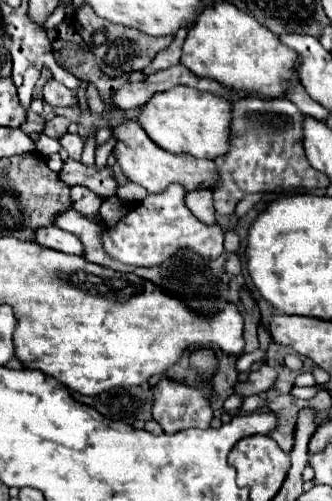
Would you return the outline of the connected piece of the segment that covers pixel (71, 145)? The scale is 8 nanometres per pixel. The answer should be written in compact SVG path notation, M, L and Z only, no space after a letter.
M65 133L61 139L59 139L61 147L69 153L71 159L79 161L81 159L81 151L83 151L83 139L79 135L71 135L71 133Z

